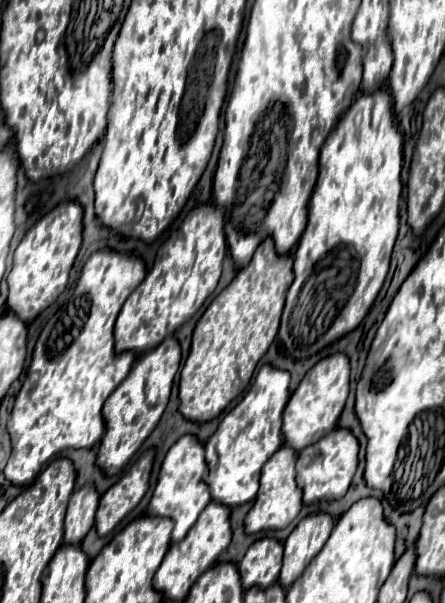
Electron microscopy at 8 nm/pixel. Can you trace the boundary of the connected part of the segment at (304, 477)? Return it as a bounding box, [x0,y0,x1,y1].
[298,429,358,505]

